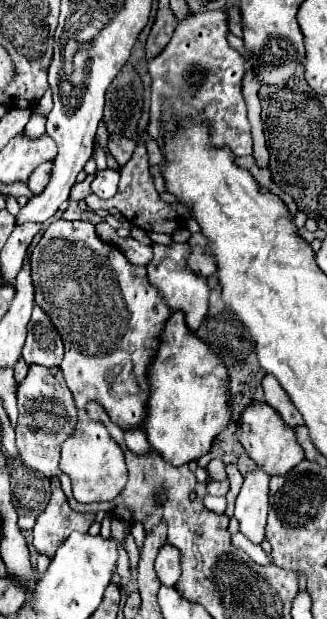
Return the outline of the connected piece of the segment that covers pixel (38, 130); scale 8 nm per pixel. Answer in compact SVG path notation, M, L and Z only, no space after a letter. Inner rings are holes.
M33 114L29 124L27 124L27 128L25 128L25 134L27 136L41 136L41 134L45 134L45 120L47 118L43 114Z

